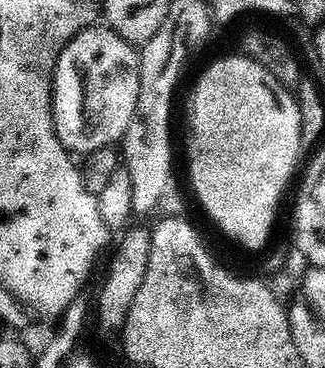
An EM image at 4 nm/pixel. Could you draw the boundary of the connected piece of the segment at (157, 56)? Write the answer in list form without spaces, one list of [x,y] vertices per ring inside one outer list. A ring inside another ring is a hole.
[[[158,32],[148,38],[149,43],[143,48],[140,56],[142,65],[141,73],[141,94],[138,97],[138,109],[136,120],[127,120],[120,129],[114,124],[105,124],[98,119],[92,123],[92,128],[97,133],[95,135],[96,146],[108,146],[119,144],[119,151],[127,172],[130,173],[130,180],[134,185],[134,207],[138,214],[149,213],[152,220],[180,218],[186,211],[185,195],[177,179],[174,169],[175,151],[173,149],[173,106],[177,95],[169,95],[169,89],[165,89],[165,81],[161,81],[164,70],[167,68],[171,49],[173,49],[173,39],[166,32]]]

